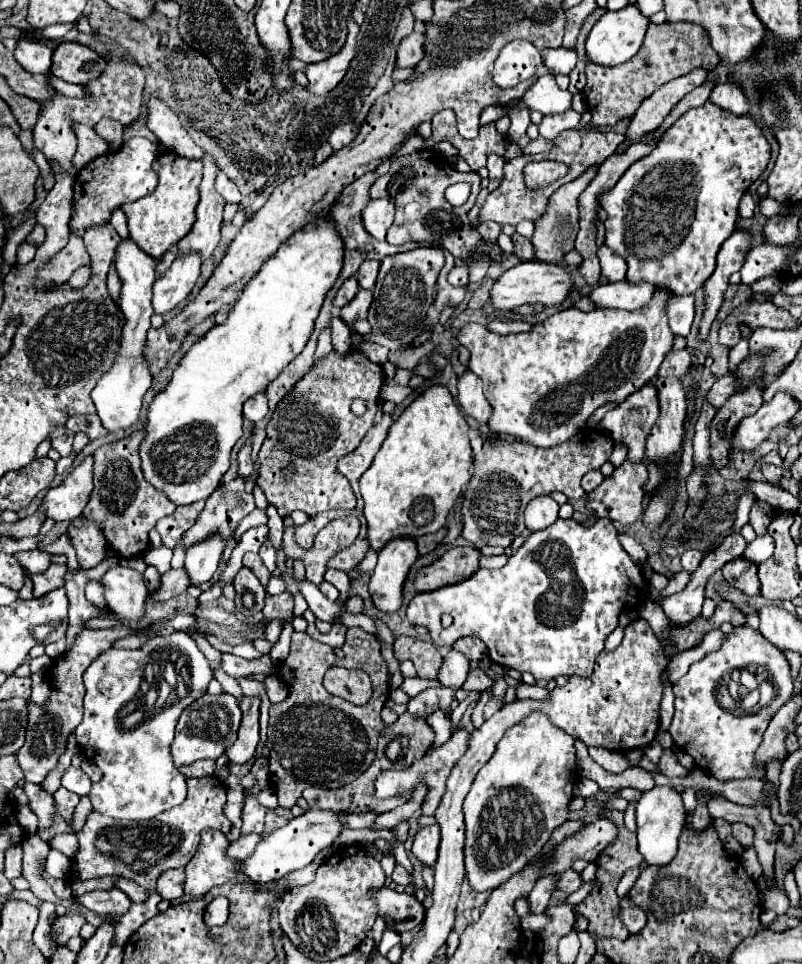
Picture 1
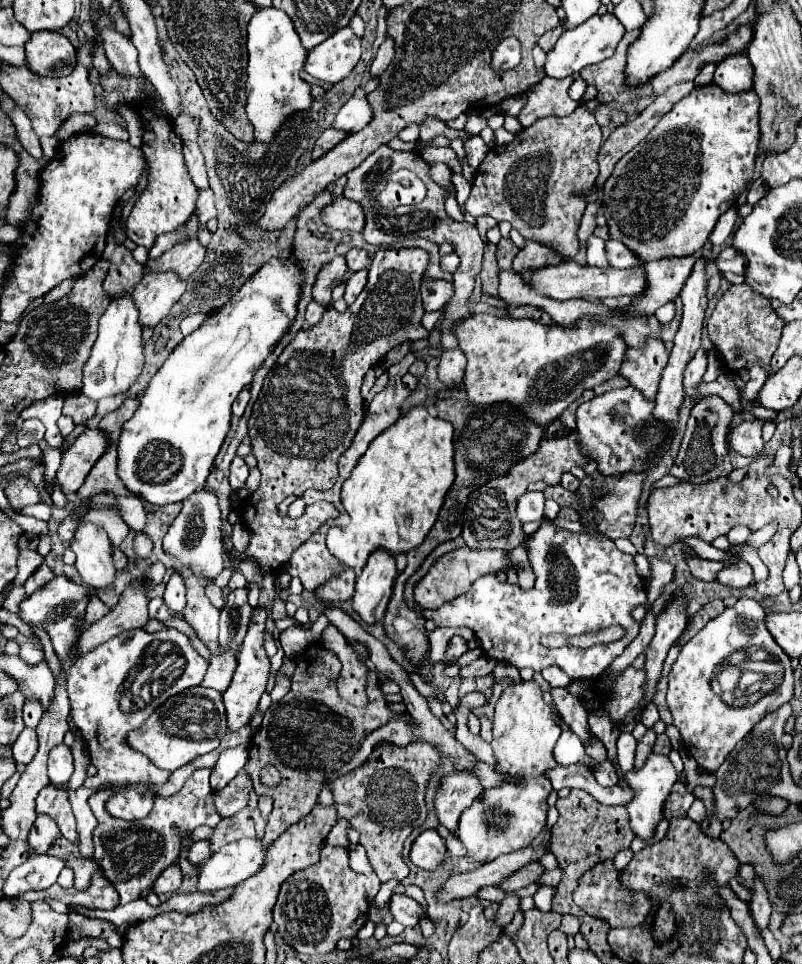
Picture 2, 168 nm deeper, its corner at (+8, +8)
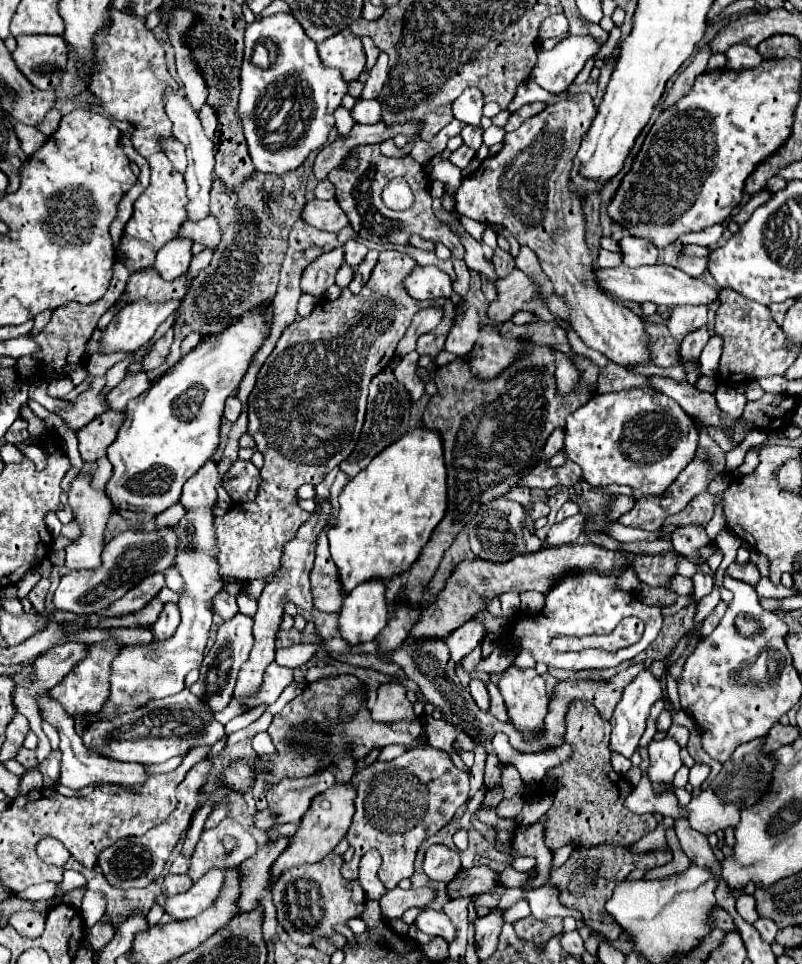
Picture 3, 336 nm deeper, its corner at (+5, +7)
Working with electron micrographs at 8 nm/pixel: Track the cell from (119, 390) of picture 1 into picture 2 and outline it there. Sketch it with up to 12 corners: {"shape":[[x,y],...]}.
{"shape":[[131,292],[111,298],[81,394],[125,394],[143,372]]}

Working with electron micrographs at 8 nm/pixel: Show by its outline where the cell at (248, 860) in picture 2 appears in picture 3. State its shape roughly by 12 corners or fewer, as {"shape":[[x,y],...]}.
{"shape":[[212,869],[190,891],[166,897],[162,909],[176,921],[214,903],[224,869]]}

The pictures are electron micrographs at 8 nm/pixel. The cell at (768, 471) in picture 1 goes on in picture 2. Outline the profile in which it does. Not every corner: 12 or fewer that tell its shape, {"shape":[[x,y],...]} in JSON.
{"shape":[[745,420],[729,432],[729,446],[743,456],[763,454],[763,420]]}

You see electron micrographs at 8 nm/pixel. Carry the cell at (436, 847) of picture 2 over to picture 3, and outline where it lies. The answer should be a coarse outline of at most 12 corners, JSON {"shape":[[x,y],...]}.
{"shape":[[432,845],[424,871],[432,881],[450,883],[460,873],[460,855]]}

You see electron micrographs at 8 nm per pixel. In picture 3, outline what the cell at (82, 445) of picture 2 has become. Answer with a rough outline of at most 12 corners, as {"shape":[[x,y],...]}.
{"shape":[[108,409],[78,431],[80,455],[94,463],[106,455],[124,423]]}

